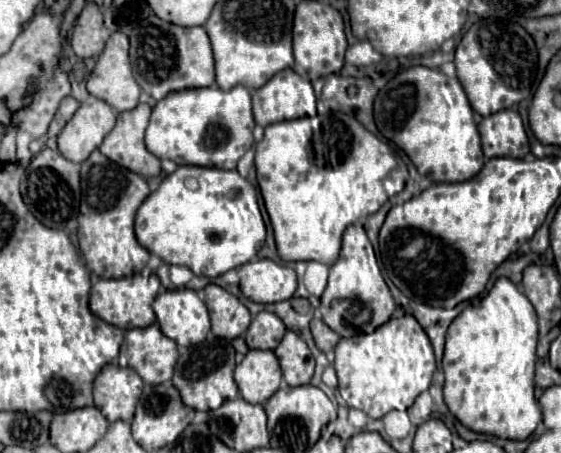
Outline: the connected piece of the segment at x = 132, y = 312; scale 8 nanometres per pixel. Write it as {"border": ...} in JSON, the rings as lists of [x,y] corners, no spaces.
{"border":[[[138,273],[132,277],[122,277],[122,279],[100,279],[90,289],[90,309],[94,315],[104,319],[106,323],[116,325],[120,329],[148,327],[156,321],[156,315],[152,311],[152,301],[160,287],[160,280],[155,274],[144,277]]]}

